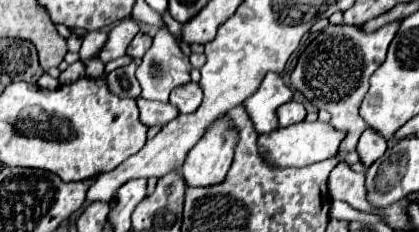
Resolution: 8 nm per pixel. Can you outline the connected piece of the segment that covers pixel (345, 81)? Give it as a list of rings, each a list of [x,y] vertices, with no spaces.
[[[396,20],[396,22],[388,22],[384,24],[382,28],[378,28],[376,32],[366,32],[362,30],[362,26],[356,26],[356,24],[328,24],[318,36],[314,42],[308,44],[308,48],[300,54],[298,58],[298,64],[294,68],[294,72],[290,74],[290,84],[294,90],[302,92],[316,108],[324,108],[332,114],[332,128],[340,130],[340,132],[346,132],[346,138],[340,142],[340,148],[338,148],[338,156],[344,156],[348,152],[354,152],[356,150],[356,144],[358,144],[358,138],[360,134],[366,130],[366,122],[360,118],[360,104],[364,100],[364,94],[368,92],[370,88],[370,76],[376,72],[376,68],[384,62],[386,58],[386,50],[388,50],[388,44],[392,42],[392,38],[396,36],[398,28],[400,28],[400,22],[402,20]]]

